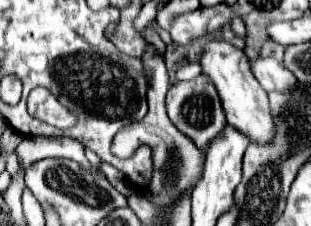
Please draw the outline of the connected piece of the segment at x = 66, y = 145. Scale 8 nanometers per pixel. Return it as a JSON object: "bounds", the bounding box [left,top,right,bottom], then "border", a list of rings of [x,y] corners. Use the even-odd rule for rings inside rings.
{"bounds":[17,137,101,173],"border":[[[25,137],[21,145],[17,147],[17,159],[23,169],[33,165],[35,161],[47,159],[47,157],[65,157],[77,161],[83,169],[89,169],[94,173],[101,173],[98,168],[93,167],[83,151],[83,143],[75,139],[65,139],[65,137]]]}

